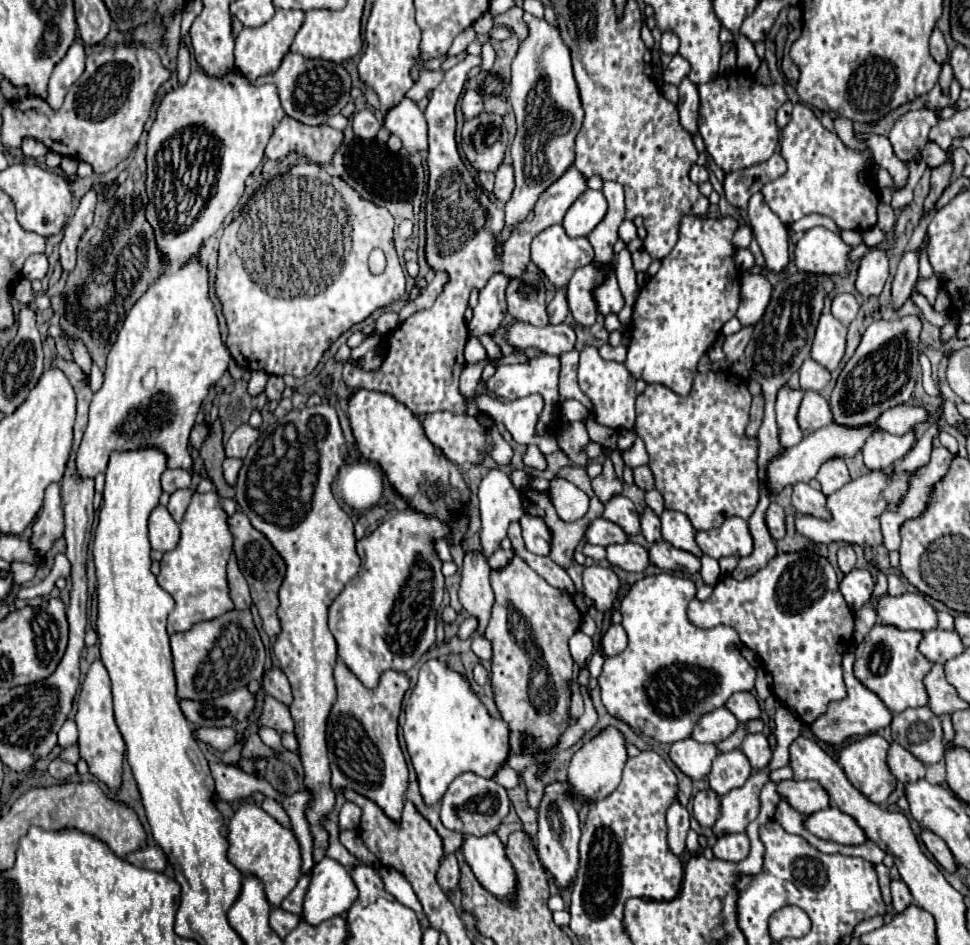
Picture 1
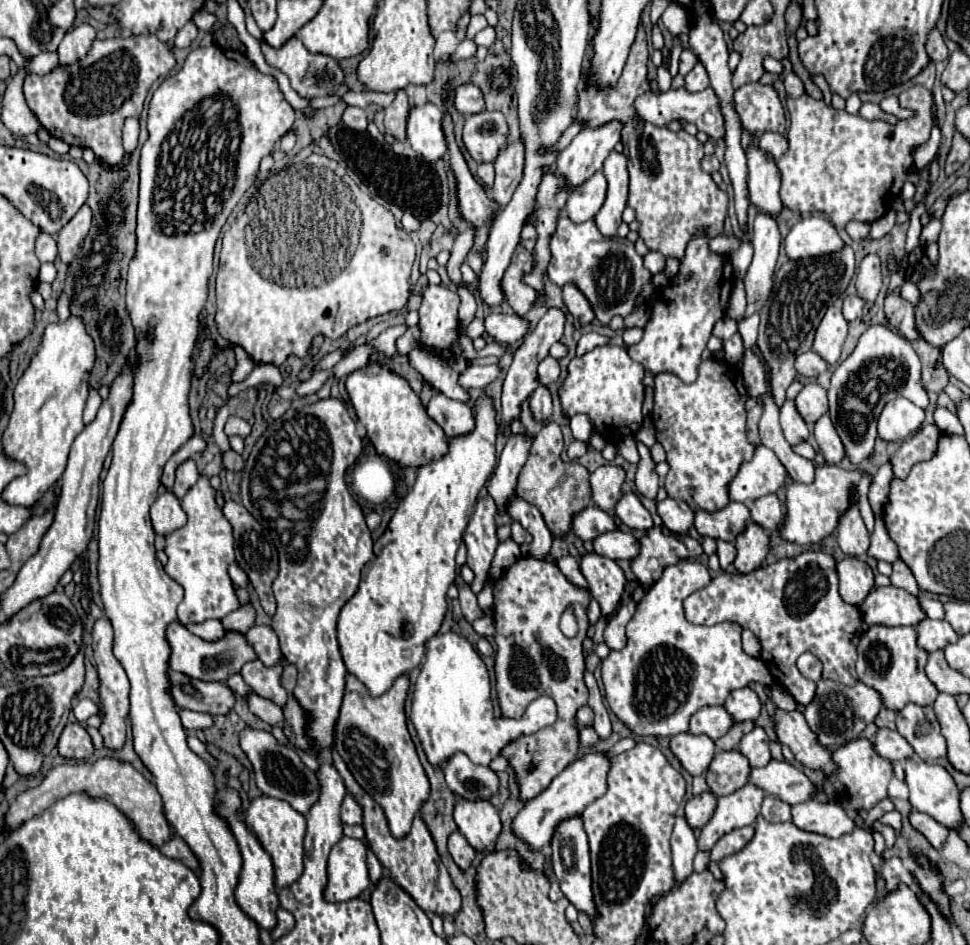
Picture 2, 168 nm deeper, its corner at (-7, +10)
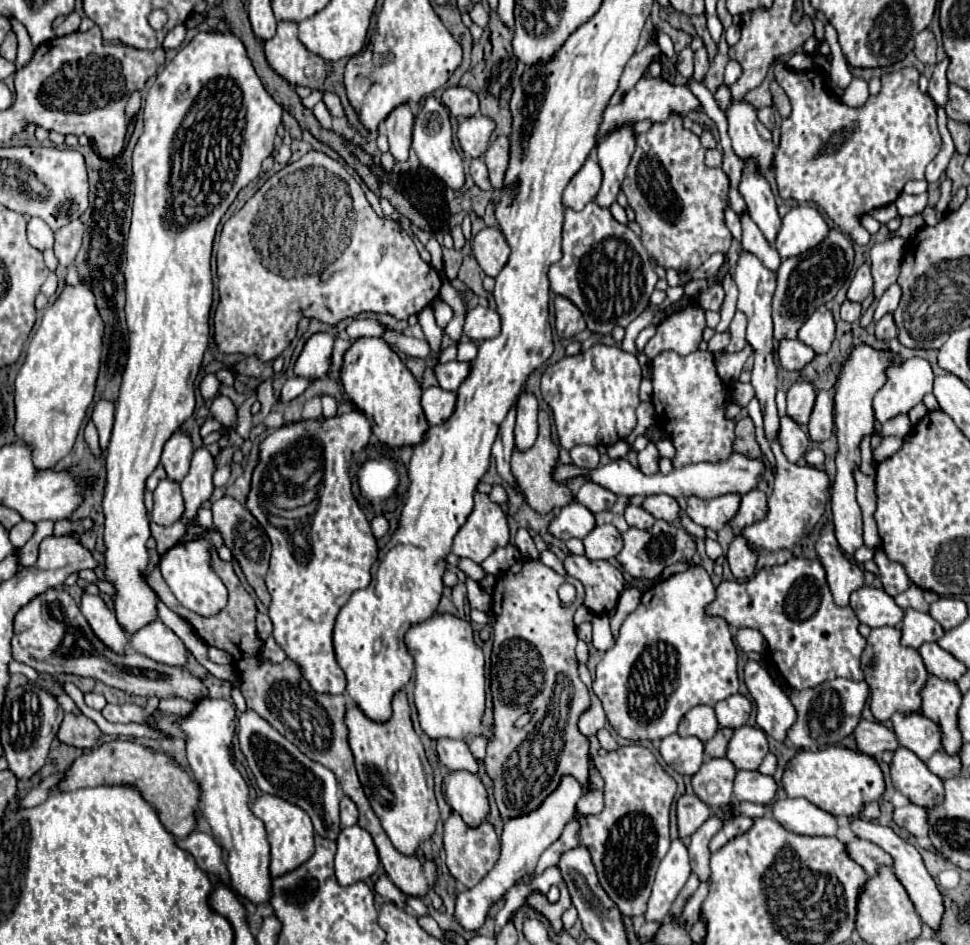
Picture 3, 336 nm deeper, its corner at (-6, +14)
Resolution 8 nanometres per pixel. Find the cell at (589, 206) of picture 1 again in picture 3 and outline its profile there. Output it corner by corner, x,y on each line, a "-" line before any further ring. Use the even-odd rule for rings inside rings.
589,158
567,184
563,192
563,206
573,210
583,210
583,206
591,202
599,192
601,180
603,180
601,166
597,164
595,158

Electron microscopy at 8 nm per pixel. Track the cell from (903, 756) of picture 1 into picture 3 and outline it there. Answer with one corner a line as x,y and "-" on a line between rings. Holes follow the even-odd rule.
861,720
853,734
851,734
857,742
857,748
863,752
863,754
879,754
879,752
885,752
885,750
895,750
899,744
897,744
897,738
895,734
885,728
883,724
879,722
869,722
869,720

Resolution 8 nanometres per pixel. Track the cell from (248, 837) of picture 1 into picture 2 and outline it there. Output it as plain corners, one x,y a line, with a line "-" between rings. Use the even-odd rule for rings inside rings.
260,796
260,798
252,800
252,804
248,806
246,816
244,816
244,824
252,830
252,834
258,838
258,842
270,854
270,858
274,862
274,870
276,870
276,880
274,880
276,888
290,886
296,878
300,878
300,874
304,872
302,840
304,840
304,834
306,834
306,818
300,812
296,812
284,800

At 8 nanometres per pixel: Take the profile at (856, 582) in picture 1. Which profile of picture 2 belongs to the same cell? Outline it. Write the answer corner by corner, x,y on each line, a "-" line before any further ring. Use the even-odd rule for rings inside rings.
844,558
838,562
840,578
840,596
854,606
862,606
866,596
874,590
874,572
872,568
858,558

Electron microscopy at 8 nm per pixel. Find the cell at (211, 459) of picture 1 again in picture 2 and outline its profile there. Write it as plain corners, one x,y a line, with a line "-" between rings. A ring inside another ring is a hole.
228,450
228,452
224,452
224,456
222,456
222,466
224,466
226,470
230,470
230,472
240,472
240,470
244,468
244,460
242,460
242,456
236,454
234,450

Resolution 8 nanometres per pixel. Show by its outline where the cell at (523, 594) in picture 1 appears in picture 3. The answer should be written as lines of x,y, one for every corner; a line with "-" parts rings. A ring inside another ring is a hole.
519,560
507,570
503,578
495,582
493,588
493,654
491,654
491,696
493,696
493,730
495,740
487,744
487,756
483,760
487,776
493,780
495,802
503,820
525,816
537,810
543,800
557,790
563,776
573,776
583,792
589,790
589,740
577,728
579,716
589,708
591,696
587,686
577,674
575,658
575,624
573,614
583,604
583,584
571,576
559,576
539,560
-
569,582
575,586
577,596
569,606
563,606
559,600
559,586
-
533,712
529,724
521,730
515,726
517,718

